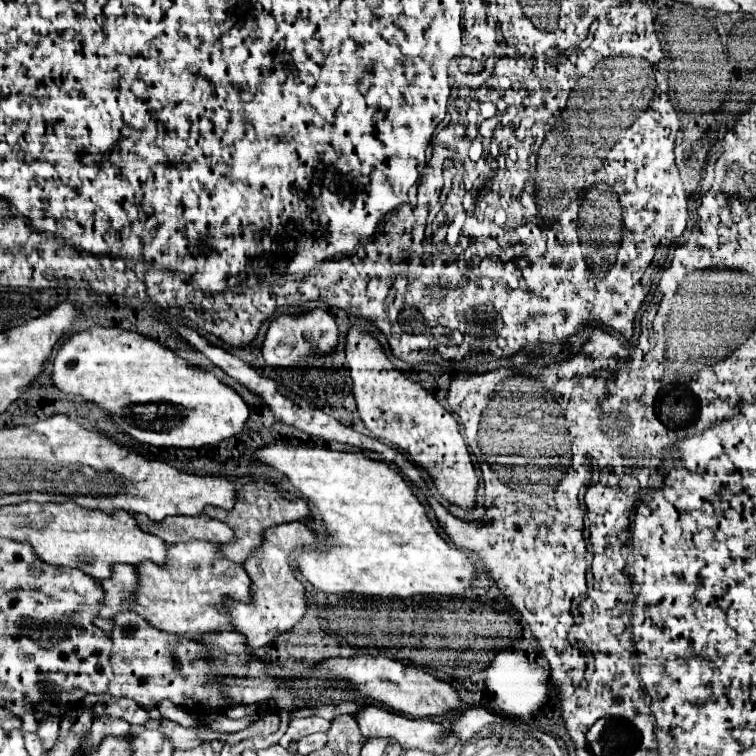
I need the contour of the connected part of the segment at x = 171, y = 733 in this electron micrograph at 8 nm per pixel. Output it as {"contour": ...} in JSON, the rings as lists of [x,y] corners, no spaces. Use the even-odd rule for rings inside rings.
{"contour":[[[160,718],[160,720],[162,720],[160,732],[164,734],[164,738],[170,740],[172,746],[180,748],[180,750],[190,750],[190,748],[198,746],[200,740],[210,742],[210,740],[216,740],[216,738],[224,736],[224,734],[212,732],[210,728],[206,728],[202,724],[198,728],[184,728],[184,726],[180,726],[180,724],[172,722],[172,720],[166,720],[166,718]]]}

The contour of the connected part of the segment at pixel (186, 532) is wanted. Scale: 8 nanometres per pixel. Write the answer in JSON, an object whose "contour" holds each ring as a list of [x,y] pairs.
{"contour":[[[136,514],[138,526],[144,532],[150,532],[164,540],[164,544],[176,544],[176,542],[186,542],[186,540],[206,540],[212,544],[222,544],[232,540],[234,532],[230,530],[228,524],[220,520],[212,520],[204,514],[198,516],[168,516],[160,524],[148,522],[146,516]]]}

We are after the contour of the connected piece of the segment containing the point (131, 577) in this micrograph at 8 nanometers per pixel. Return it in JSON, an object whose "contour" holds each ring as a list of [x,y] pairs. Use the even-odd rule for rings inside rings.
{"contour":[[[114,564],[112,576],[102,580],[100,586],[104,590],[104,600],[100,606],[100,618],[112,618],[116,612],[126,610],[128,600],[134,596],[134,588],[138,584],[138,572],[130,564]]]}

